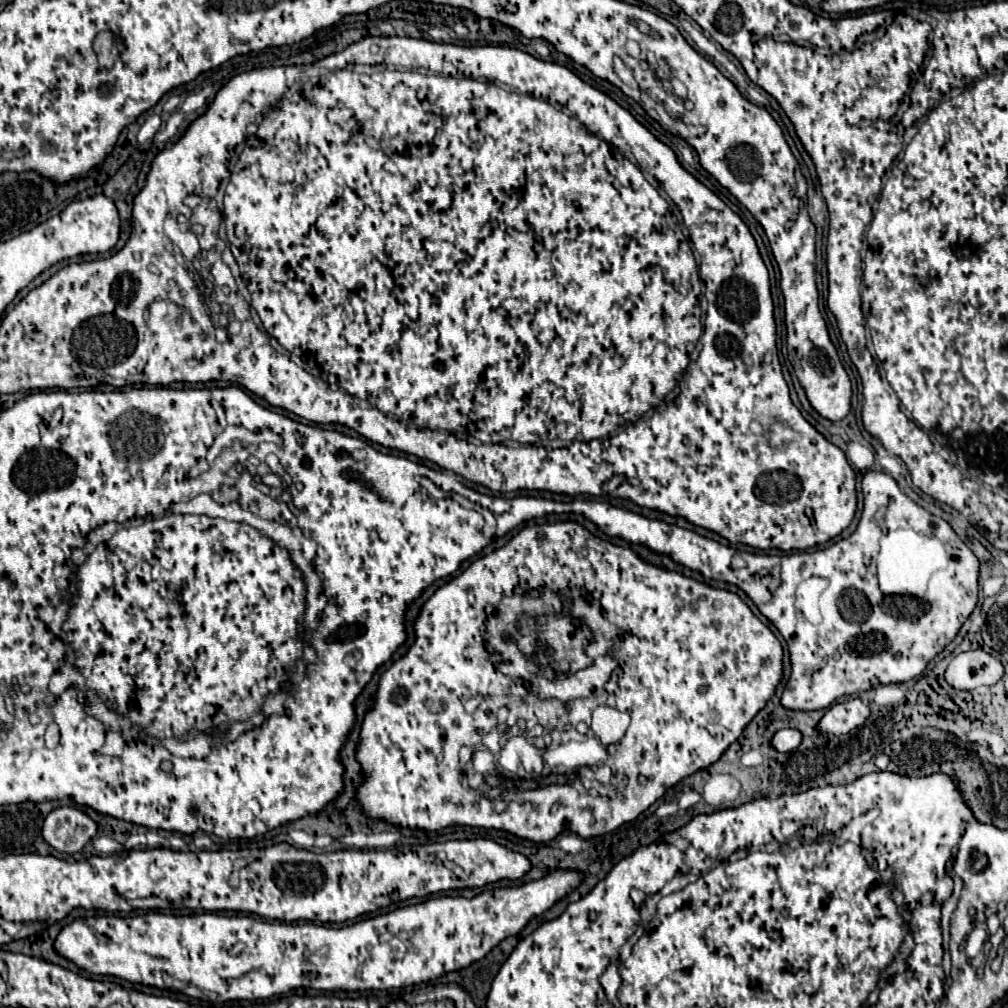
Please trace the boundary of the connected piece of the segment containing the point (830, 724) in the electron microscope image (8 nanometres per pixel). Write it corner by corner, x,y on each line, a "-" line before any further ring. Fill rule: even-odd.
854,698
848,702
838,702
826,710
826,714
822,716
822,720
818,722
816,728
820,734
842,736
842,734
848,734
850,730
862,726
864,720
868,718
868,714
870,714
870,708
860,698

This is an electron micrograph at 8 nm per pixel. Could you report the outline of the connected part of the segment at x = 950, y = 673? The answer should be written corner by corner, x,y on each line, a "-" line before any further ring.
984,650
962,652
946,668
946,682
956,690
974,690
978,684
996,684
1004,674
998,658

